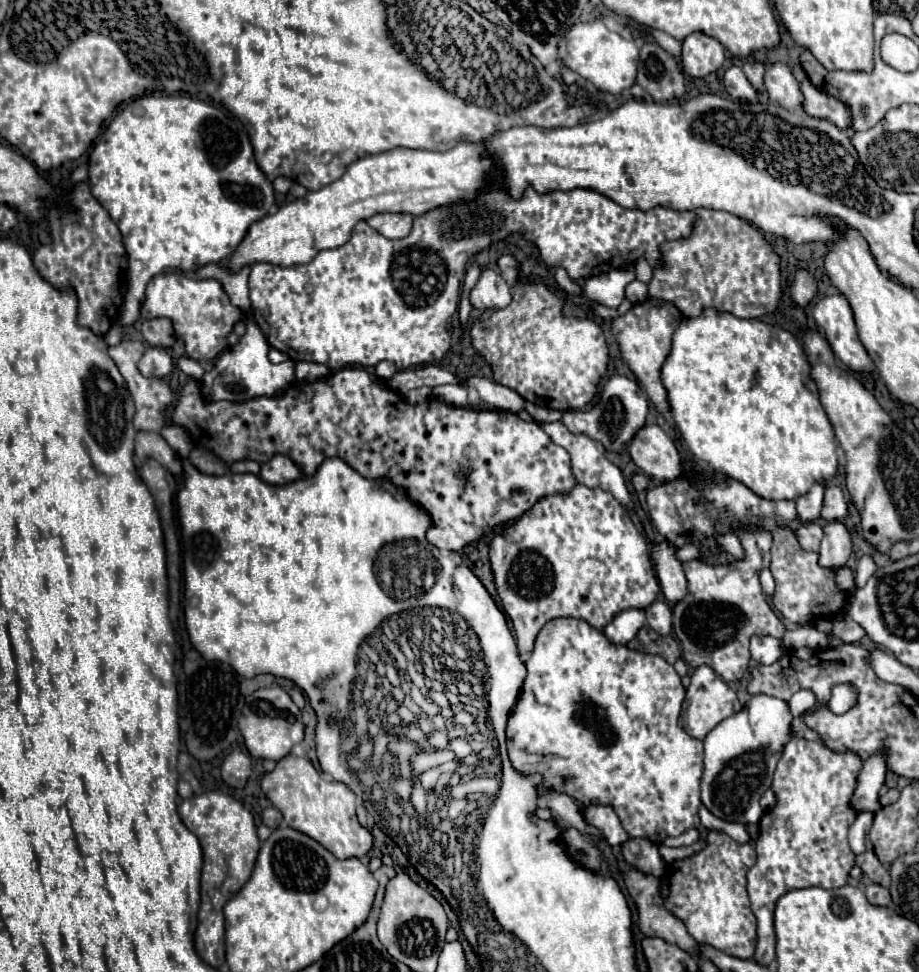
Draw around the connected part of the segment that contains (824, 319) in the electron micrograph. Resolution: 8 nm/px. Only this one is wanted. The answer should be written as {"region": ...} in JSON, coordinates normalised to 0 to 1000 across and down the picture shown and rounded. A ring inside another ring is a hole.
{"region":[[[903,303],[886,316],[888,334],[897,341],[908,365],[927,382],[947,382],[951,378],[940,355],[934,349],[929,324],[918,303]]]}

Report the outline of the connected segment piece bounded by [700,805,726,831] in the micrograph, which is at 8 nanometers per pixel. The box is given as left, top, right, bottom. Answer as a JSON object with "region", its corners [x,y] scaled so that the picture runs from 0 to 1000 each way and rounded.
{"region":[[[766,828],[762,830],[762,845],[764,845],[764,849],[766,849],[768,853],[779,853],[779,855],[786,855],[788,849],[790,849],[786,843],[781,843],[779,838],[775,838]]]}

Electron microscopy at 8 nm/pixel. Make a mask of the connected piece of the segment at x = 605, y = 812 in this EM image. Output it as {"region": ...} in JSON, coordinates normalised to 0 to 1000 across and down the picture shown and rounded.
{"region":[[[640,828],[635,832],[635,841],[642,849],[646,849],[649,853],[653,853],[657,857],[659,865],[666,871],[683,865],[683,857],[679,855],[672,838],[668,836],[668,832],[664,828]]]}

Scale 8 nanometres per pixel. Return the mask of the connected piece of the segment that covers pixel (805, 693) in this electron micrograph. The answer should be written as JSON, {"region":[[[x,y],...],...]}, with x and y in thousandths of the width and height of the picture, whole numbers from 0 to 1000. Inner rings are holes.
{"region":[[[871,709],[860,717],[860,729],[864,729],[864,754],[868,754],[873,742],[871,742],[871,734],[881,729],[888,723],[888,715],[879,709]]]}

